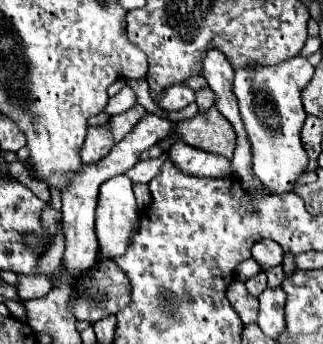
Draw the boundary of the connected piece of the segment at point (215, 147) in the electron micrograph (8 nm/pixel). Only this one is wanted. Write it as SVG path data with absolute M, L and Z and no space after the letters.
M215 106L207 114L197 114L193 120L177 122L173 134L167 137L168 140L160 141L158 145L164 152L168 152L177 138L181 138L193 148L225 156L229 160L233 158L237 142L231 122L225 116L221 116L221 112Z

